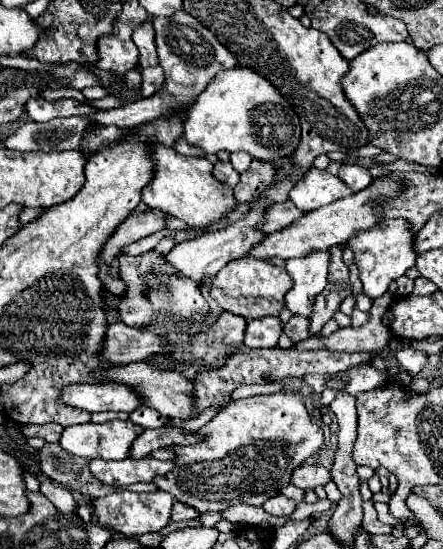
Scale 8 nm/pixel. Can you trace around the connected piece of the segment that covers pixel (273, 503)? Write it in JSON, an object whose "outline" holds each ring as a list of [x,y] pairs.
{"outline":[[[280,493],[280,495],[272,497],[272,499],[268,499],[262,507],[264,507],[266,513],[270,513],[274,517],[290,517],[294,513],[294,509],[296,509],[296,503]]]}

